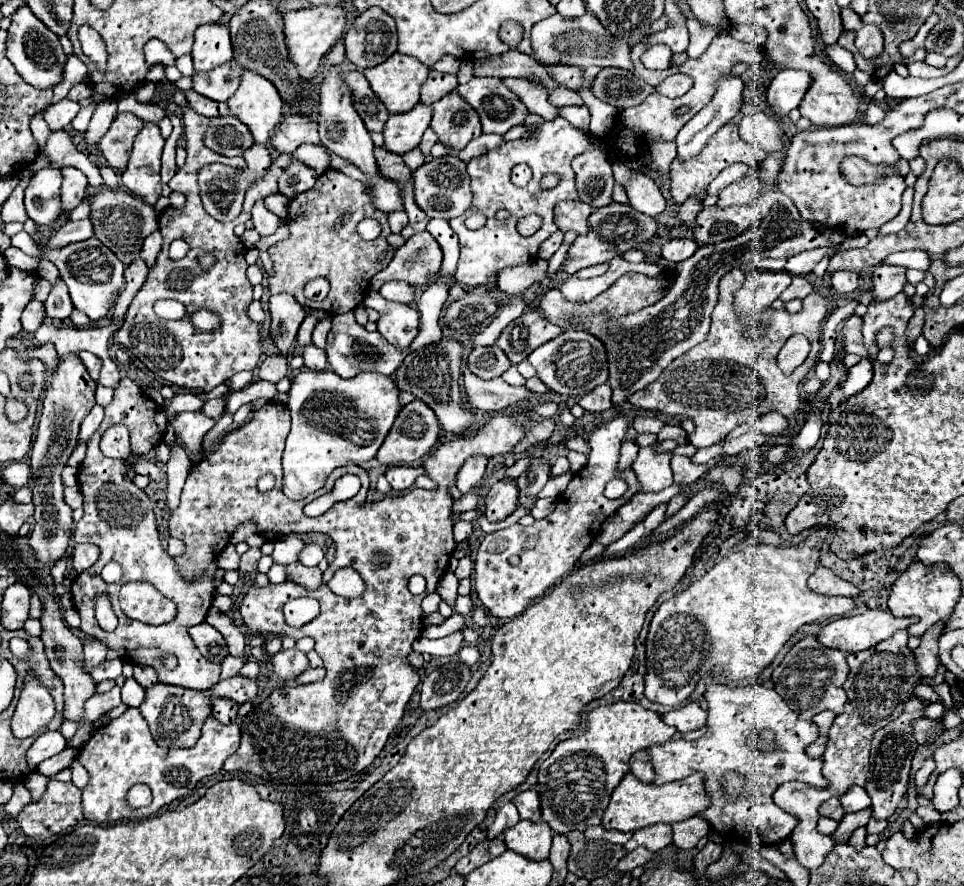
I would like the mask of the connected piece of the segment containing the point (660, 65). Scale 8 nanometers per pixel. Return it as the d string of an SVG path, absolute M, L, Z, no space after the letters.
M649 44L641 62L650 70L664 70L670 66L672 52L670 48L664 44Z

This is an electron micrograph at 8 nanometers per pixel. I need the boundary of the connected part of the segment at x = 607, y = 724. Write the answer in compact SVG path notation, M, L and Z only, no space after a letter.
M615 702L609 706L599 706L597 710L593 710L589 714L585 734L559 742L557 748L553 750L553 754L541 764L541 768L539 768L539 786L541 788L535 788L539 792L539 802L541 802L541 820L547 822L555 834L569 834L573 830L585 832L589 826L601 824L601 818L609 804L611 792L621 782L621 778L631 770L629 758L637 750L645 750L655 744L665 744L667 740L673 738L673 734L675 734L675 728L665 726L659 714L645 710L635 702Z

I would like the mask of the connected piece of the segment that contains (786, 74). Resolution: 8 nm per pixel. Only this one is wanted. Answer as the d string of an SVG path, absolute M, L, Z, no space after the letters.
M781 70L767 88L767 102L777 116L787 116L799 106L811 86L811 74L805 70Z

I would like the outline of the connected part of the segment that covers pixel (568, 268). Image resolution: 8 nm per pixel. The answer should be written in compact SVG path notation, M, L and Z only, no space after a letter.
M611 202L603 208L593 210L593 214L589 216L589 232L583 236L577 236L577 240L571 244L567 252L567 260L561 264L559 270L563 270L565 274L575 274L581 268L609 262L611 258L627 252L629 248L637 248L639 244L649 242L655 236L655 232L657 232L657 222L651 216L637 212L629 204Z

